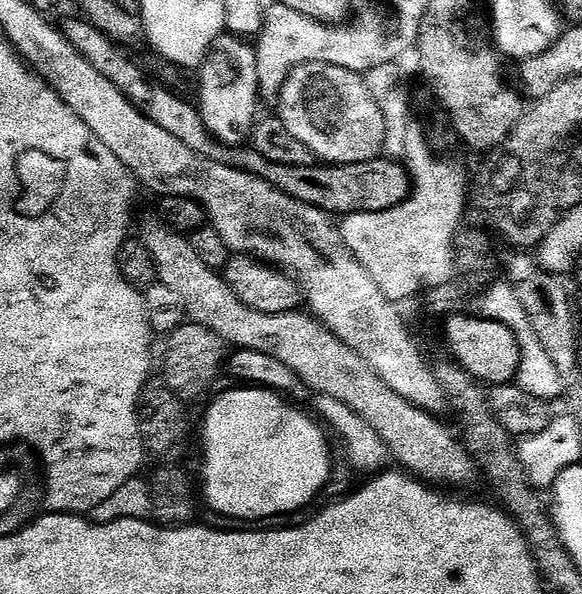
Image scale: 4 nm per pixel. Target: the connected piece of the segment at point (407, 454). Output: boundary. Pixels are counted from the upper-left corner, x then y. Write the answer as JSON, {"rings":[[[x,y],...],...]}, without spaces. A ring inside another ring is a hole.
{"rings":[[[160,218],[147,221],[141,228],[139,239],[147,246],[147,254],[151,254],[155,262],[159,283],[167,286],[167,290],[175,290],[186,317],[192,323],[210,328],[234,349],[259,350],[259,354],[279,358],[279,362],[291,366],[291,370],[295,370],[314,393],[335,398],[343,402],[343,406],[351,406],[351,410],[359,414],[359,418],[363,418],[379,438],[383,438],[388,455],[392,459],[394,456],[402,464],[398,465],[414,477],[449,490],[465,488],[473,479],[478,479],[479,469],[464,443],[458,437],[456,440],[437,421],[440,419],[434,413],[417,408],[407,402],[407,398],[399,398],[399,394],[395,394],[395,390],[391,390],[391,386],[387,386],[387,382],[383,382],[383,378],[379,378],[379,374],[372,372],[367,362],[355,354],[355,350],[347,347],[320,320],[301,310],[287,314],[259,314],[259,310],[243,306],[243,302],[235,298],[231,286],[227,286],[224,275],[207,266],[207,262],[195,254],[189,236],[175,231]]]}

